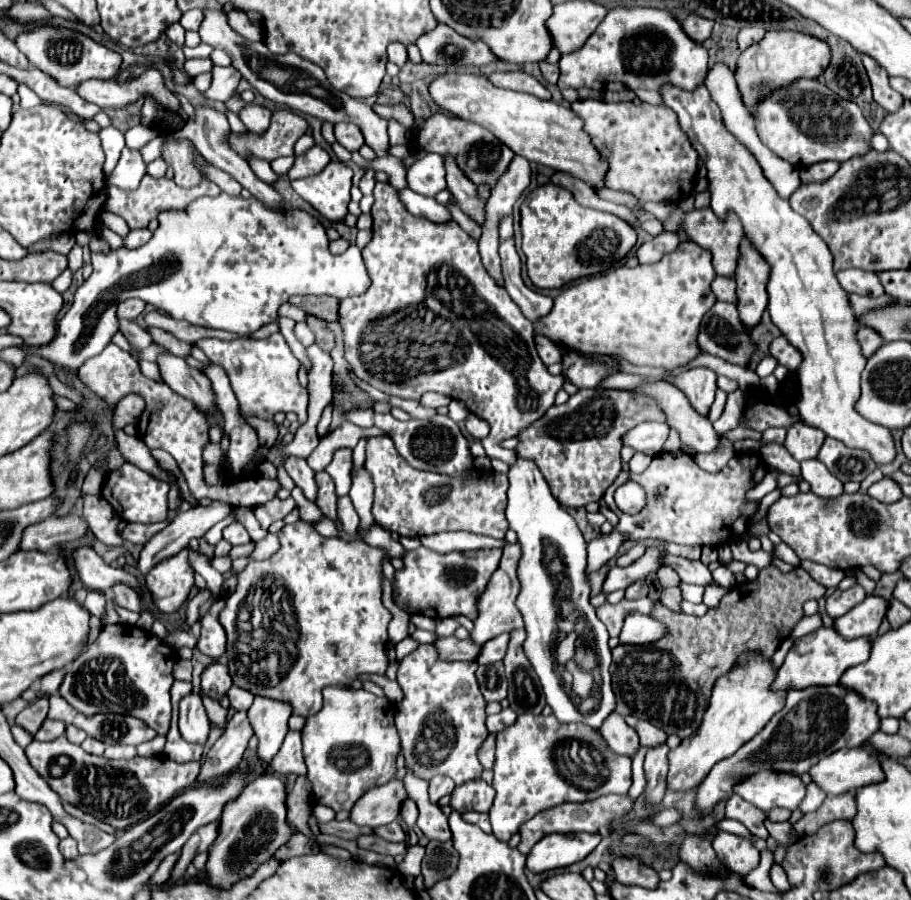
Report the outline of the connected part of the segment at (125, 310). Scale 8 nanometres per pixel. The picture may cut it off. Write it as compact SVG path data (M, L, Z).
M129 298L129 300L125 300L125 302L119 304L117 316L119 316L119 318L135 320L137 316L141 316L141 314L145 312L145 306L147 306L147 304L145 304L143 300L139 300L139 298Z

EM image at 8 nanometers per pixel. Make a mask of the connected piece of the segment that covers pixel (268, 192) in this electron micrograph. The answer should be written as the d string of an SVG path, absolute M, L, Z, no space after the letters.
M205 106L197 108L197 110L195 110L195 116L193 116L193 118L191 118L191 120L189 120L179 132L169 134L169 136L159 136L159 138L151 140L145 148L141 148L141 156L143 156L143 160L145 160L147 164L153 162L155 158L161 156L165 140L181 140L181 138L191 140L191 142L197 146L197 150L201 152L201 156L203 156L209 164L213 164L213 166L225 170L227 174L231 174L231 176L233 176L243 188L247 188L247 190L249 190L255 198L259 198L261 202L269 204L269 206L279 206L279 204L281 204L283 198L281 198L281 196L279 196L279 194L277 194L267 182L261 182L261 180L253 174L253 170L249 168L247 160L245 160L243 156L239 156L239 154L227 144L227 138L229 138L229 122L227 122L227 116L225 116L225 114L221 114L221 112L213 110L213 108L205 108Z

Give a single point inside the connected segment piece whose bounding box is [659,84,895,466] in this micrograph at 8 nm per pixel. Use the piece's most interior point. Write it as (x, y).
(806, 303)

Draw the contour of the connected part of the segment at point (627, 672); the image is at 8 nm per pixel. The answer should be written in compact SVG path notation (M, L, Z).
M771 564L763 570L759 570L757 580L735 584L721 598L719 610L709 610L705 616L693 618L687 614L671 612L669 608L665 608L661 604L661 600L659 600L661 586L659 586L655 574L649 574L645 578L645 582L649 584L649 598L655 600L655 610L651 616L665 622L669 634L665 638L661 638L661 642L655 642L653 646L619 644L617 648L611 650L613 652L613 666L611 666L613 690L617 694L617 710L615 712L621 716L629 714L629 716L653 722L653 726L661 728L665 734L677 734L679 738L687 738L699 728L703 714L709 706L709 698L711 698L715 680L719 676L727 674L737 664L739 654L749 652L749 654L763 654L765 658L771 658L775 654L775 650L779 648L779 644L791 636L795 624L803 618L803 604L813 598L823 598L825 590L827 590L823 584L815 582L803 568L795 568L789 574L783 574L777 566Z

